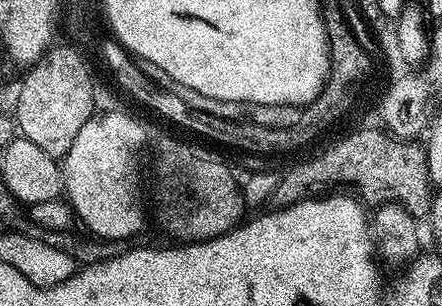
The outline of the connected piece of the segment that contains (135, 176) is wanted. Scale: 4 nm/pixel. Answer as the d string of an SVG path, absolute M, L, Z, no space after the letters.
M119 111L100 112L79 129L74 144L62 158L64 194L76 218L81 219L92 236L127 241L140 231L143 209L139 195L139 157L146 139L144 127L135 118Z

